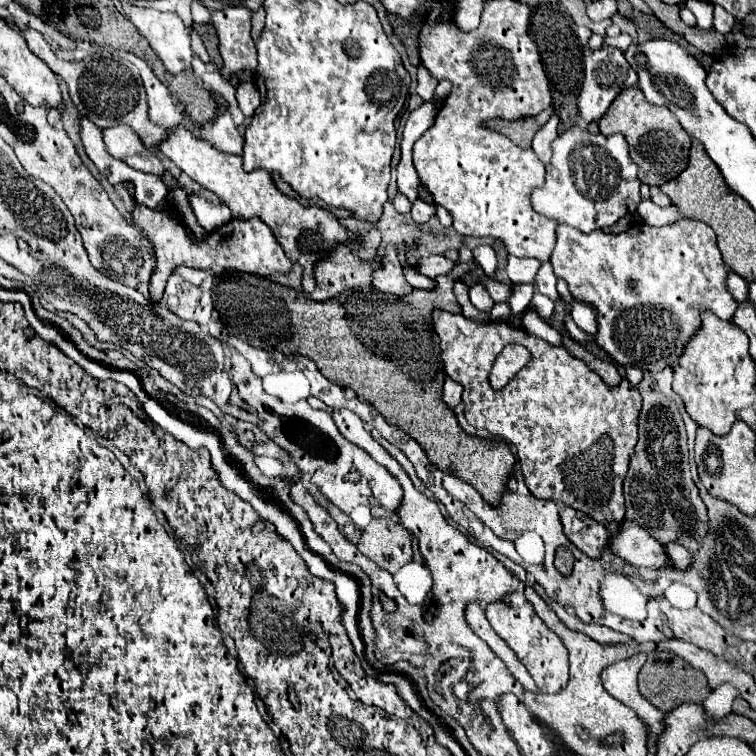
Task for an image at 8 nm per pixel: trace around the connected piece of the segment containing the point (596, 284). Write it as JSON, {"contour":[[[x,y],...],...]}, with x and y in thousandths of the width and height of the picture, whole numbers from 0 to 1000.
{"contour":[[[901,288],[898,294],[890,294],[890,296],[874,299],[874,302],[864,302],[864,299],[856,299],[856,296],[845,296],[845,299],[837,299],[837,302],[827,304],[827,307],[819,307],[819,310],[803,310],[798,304],[784,304],[779,310],[771,310],[766,304],[755,302],[755,299],[747,299],[747,296],[742,299],[739,296],[737,299],[737,323],[734,323],[734,331],[729,336],[729,349],[731,349],[734,365],[737,368],[745,368],[753,376],[753,384],[755,384],[758,394],[787,407],[787,413],[790,413],[790,442],[784,444],[787,447],[787,455],[795,463],[800,463],[816,481],[821,481],[821,484],[843,484],[843,487],[848,487],[853,492],[874,492],[880,484],[893,484],[896,481],[896,476],[903,468],[909,452],[914,450],[914,444],[927,431],[927,413],[940,410],[954,423],[967,426],[970,423],[970,415],[975,410],[975,397],[962,384],[962,354],[959,354],[959,347],[956,347],[954,333],[948,328],[946,307],[933,294],[925,294],[925,291]]]}

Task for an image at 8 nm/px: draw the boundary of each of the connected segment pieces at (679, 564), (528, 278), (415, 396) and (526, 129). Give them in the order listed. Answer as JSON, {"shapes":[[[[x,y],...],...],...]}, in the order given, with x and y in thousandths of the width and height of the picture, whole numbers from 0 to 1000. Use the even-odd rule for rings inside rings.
{"shapes":[[[[882,720],[880,722],[882,725],[882,730],[885,730],[885,738],[888,738],[888,743],[893,746],[893,751],[898,751],[898,754],[909,754],[911,749],[914,749],[914,730],[909,730],[903,722],[898,722],[898,720]]],[[[673,339],[673,349],[671,349],[671,362],[676,368],[679,376],[689,376],[689,373],[700,373],[708,376],[708,362],[716,354],[716,347],[708,341],[684,341],[684,339]]],[[[604,344],[602,354],[581,365],[578,381],[567,386],[549,384],[544,392],[517,392],[483,381],[464,384],[464,397],[462,386],[454,386],[454,392],[433,399],[414,399],[388,381],[351,368],[337,370],[335,362],[298,360],[282,378],[282,397],[308,444],[353,466],[398,468],[414,476],[433,503],[454,513],[462,511],[475,526],[496,537],[517,563],[530,566],[552,582],[570,614],[623,640],[644,667],[660,669],[671,635],[679,627],[681,603],[671,593],[671,585],[665,585],[665,593],[655,593],[657,582],[618,577],[599,542],[583,529],[589,492],[581,447],[570,423],[573,410],[611,413],[599,389],[599,373],[602,365],[612,365],[628,354],[628,344]]],[[[729,143],[718,146],[716,151],[705,153],[705,156],[694,156],[694,159],[684,159],[684,161],[668,161],[663,156],[652,156],[644,161],[644,167],[665,180],[671,180],[679,190],[689,193],[689,196],[702,196],[702,183],[705,177],[726,159],[726,153],[731,151]]]]}

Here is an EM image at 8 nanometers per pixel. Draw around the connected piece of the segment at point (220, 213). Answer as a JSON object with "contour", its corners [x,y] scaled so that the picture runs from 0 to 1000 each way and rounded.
{"contour":[[[251,257],[249,259],[250,270],[261,288],[262,295],[274,304],[282,307],[287,302],[292,302],[295,296],[300,296],[306,291],[306,278],[298,270],[276,270],[275,266]]]}

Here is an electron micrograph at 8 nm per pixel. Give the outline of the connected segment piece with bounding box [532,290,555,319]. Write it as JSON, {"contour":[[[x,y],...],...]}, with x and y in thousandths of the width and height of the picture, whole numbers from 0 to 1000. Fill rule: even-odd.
{"contour":[[[710,384],[706,386],[704,398],[706,397],[706,406],[709,410],[716,411],[716,415],[720,415],[720,422],[728,422],[731,415],[731,399],[713,388]]]}

